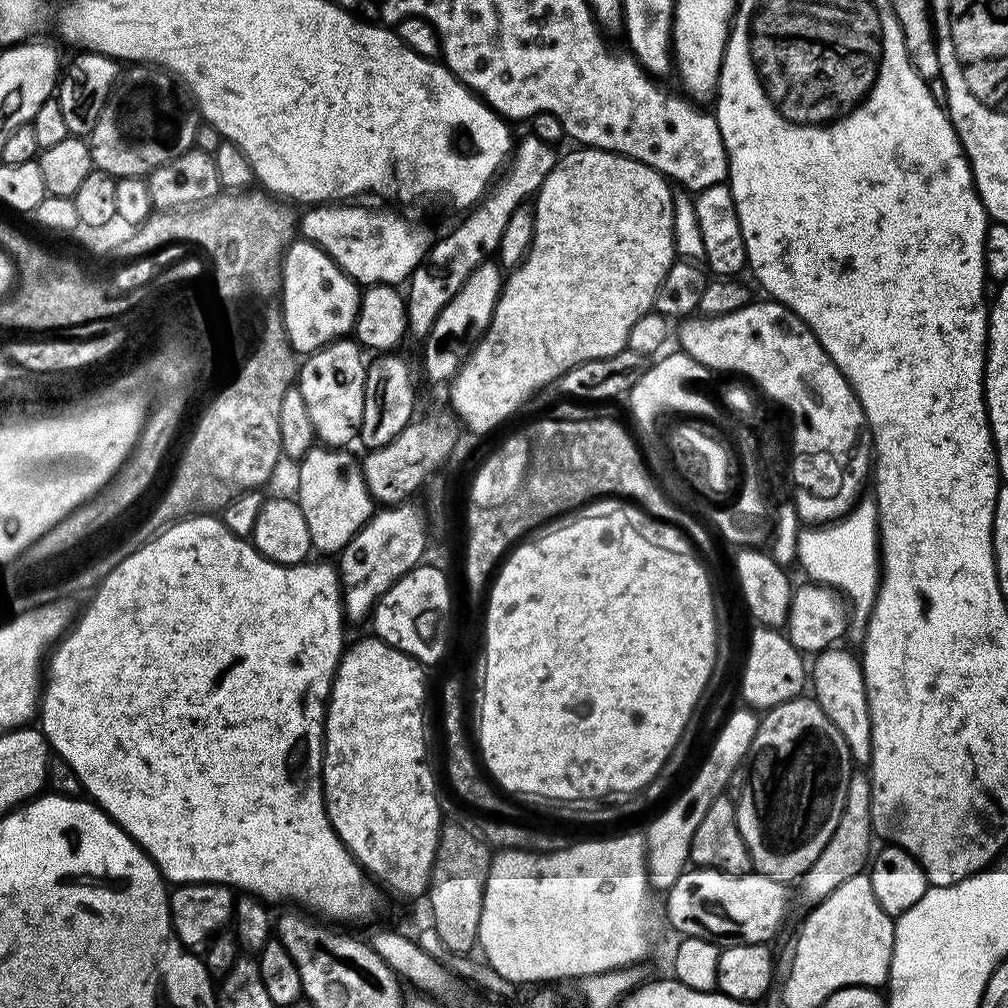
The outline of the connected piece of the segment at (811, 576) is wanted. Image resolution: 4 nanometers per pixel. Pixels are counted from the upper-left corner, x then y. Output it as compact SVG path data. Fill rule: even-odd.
M872 498L863 500L853 506L847 516L831 524L805 527L796 540L796 558L799 567L804 567L804 572L808 575L805 577L817 584L826 584L830 588L835 588L837 592L843 594L850 605L851 619L860 622L867 621L868 615L872 613L872 604L876 600L876 590L880 587L882 575L876 502Z

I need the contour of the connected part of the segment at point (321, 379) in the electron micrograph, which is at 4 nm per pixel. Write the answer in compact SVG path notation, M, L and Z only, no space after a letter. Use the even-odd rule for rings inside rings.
M341 338L311 353L305 359L308 361L299 365L298 387L321 445L344 450L351 440L357 439L362 426L364 383L368 373L363 354L361 345L355 339Z

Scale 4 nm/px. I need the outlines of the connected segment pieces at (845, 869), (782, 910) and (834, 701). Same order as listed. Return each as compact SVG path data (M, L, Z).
M853 771L850 782L846 786L846 802L842 806L842 818L838 818L838 826L834 826L834 834L830 834L830 842L822 846L822 854L809 866L798 881L800 896L808 906L821 904L846 878L854 878L865 871L873 851L874 829L872 826L872 781L863 771Z
M688 868L674 886L666 890L666 916L671 926L683 937L702 937L725 947L740 944L765 944L777 934L788 910L788 892L781 881L756 871L740 876L720 872L716 868Z
M833 646L824 652L815 653L810 664L810 692L816 705L834 722L834 730L842 734L848 752L857 765L867 765L872 759L872 719L868 705L868 691L864 681L864 669L861 661L856 660L844 649Z

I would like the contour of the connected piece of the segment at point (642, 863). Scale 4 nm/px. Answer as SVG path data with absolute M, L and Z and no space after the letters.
M617 834L607 838L595 838L573 848L562 849L560 852L537 852L523 850L500 850L493 855L490 874L484 891L484 909L480 919L480 935L478 948L483 959L490 967L516 986L521 984L536 984L541 982L556 982L566 980L570 976L587 978L602 975L603 972L614 971L618 968L630 967L645 959L648 952L648 924L644 919L648 916L648 866L646 863L646 840L643 835Z

